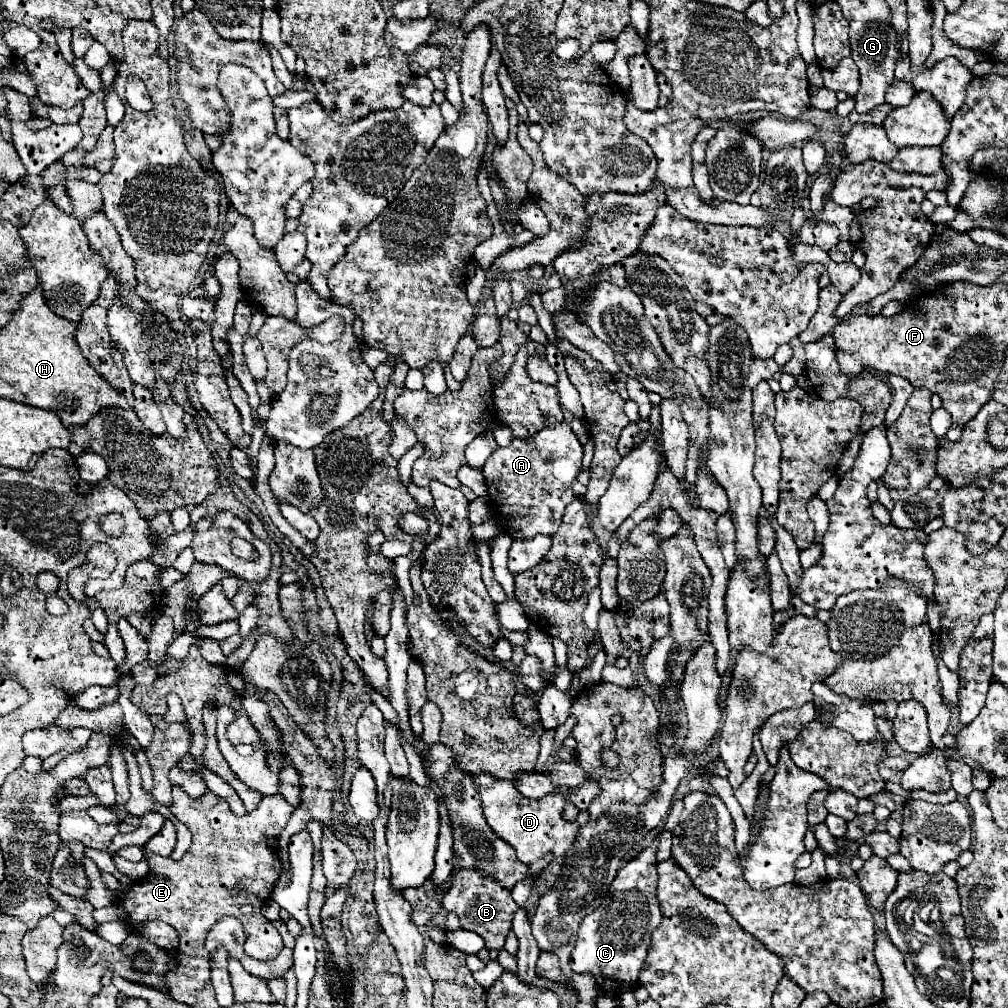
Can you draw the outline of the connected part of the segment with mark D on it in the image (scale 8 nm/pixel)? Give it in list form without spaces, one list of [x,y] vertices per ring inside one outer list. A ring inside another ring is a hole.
[[[478,773],[472,775],[472,779],[482,799],[486,823],[494,829],[496,835],[500,835],[502,841],[514,847],[518,861],[530,865],[550,851],[554,853],[554,857],[564,857],[566,851],[574,845],[578,823],[568,823],[562,817],[566,795],[554,791],[542,799],[526,799],[510,781],[500,781],[490,773]]]

